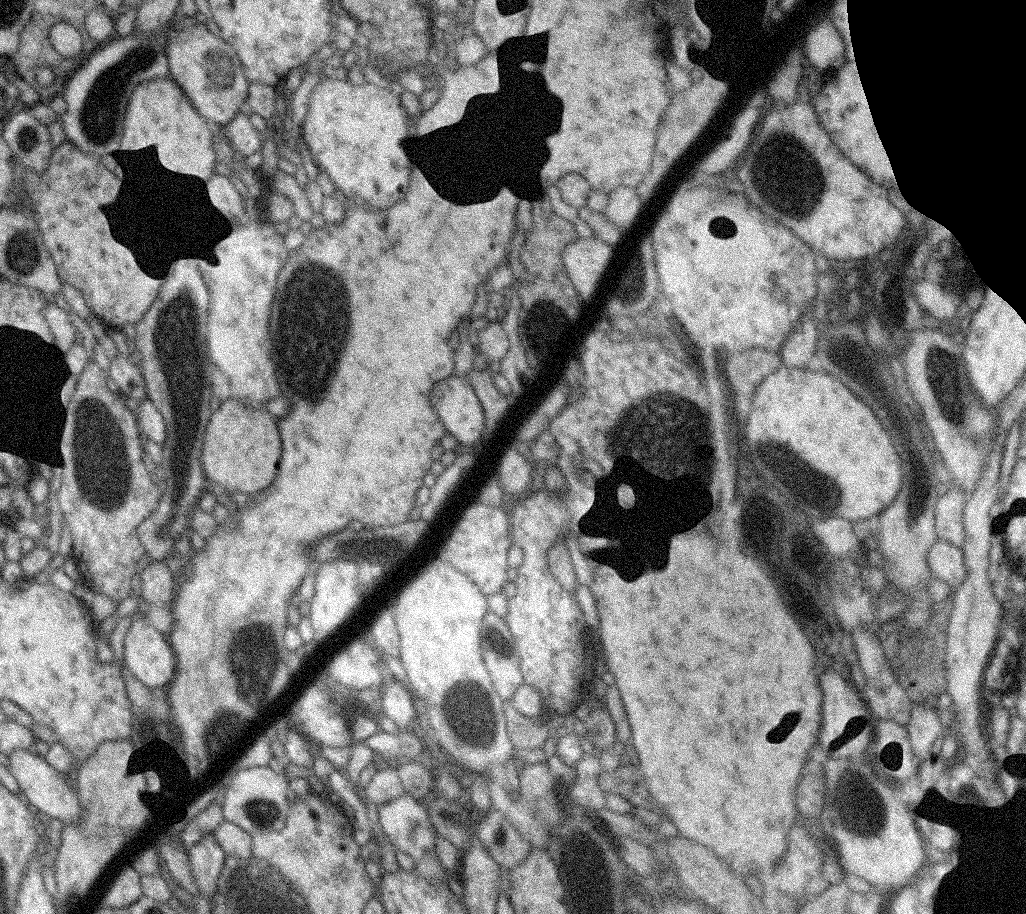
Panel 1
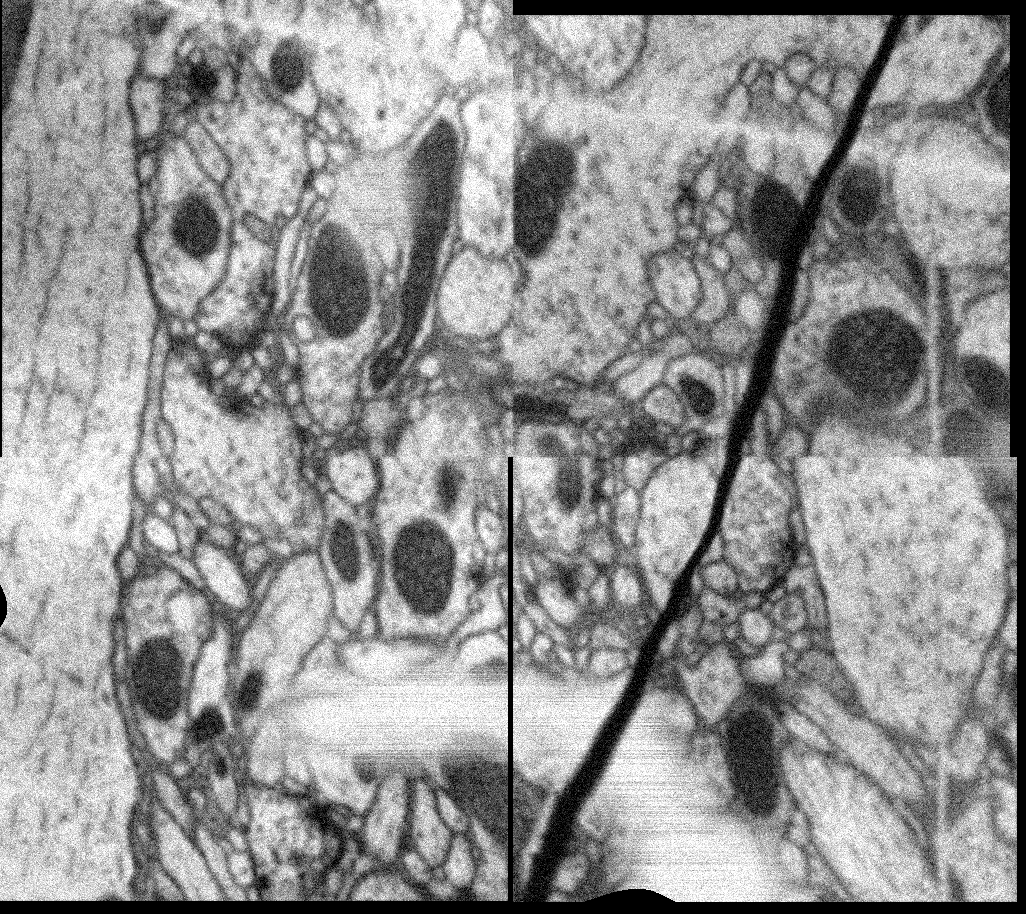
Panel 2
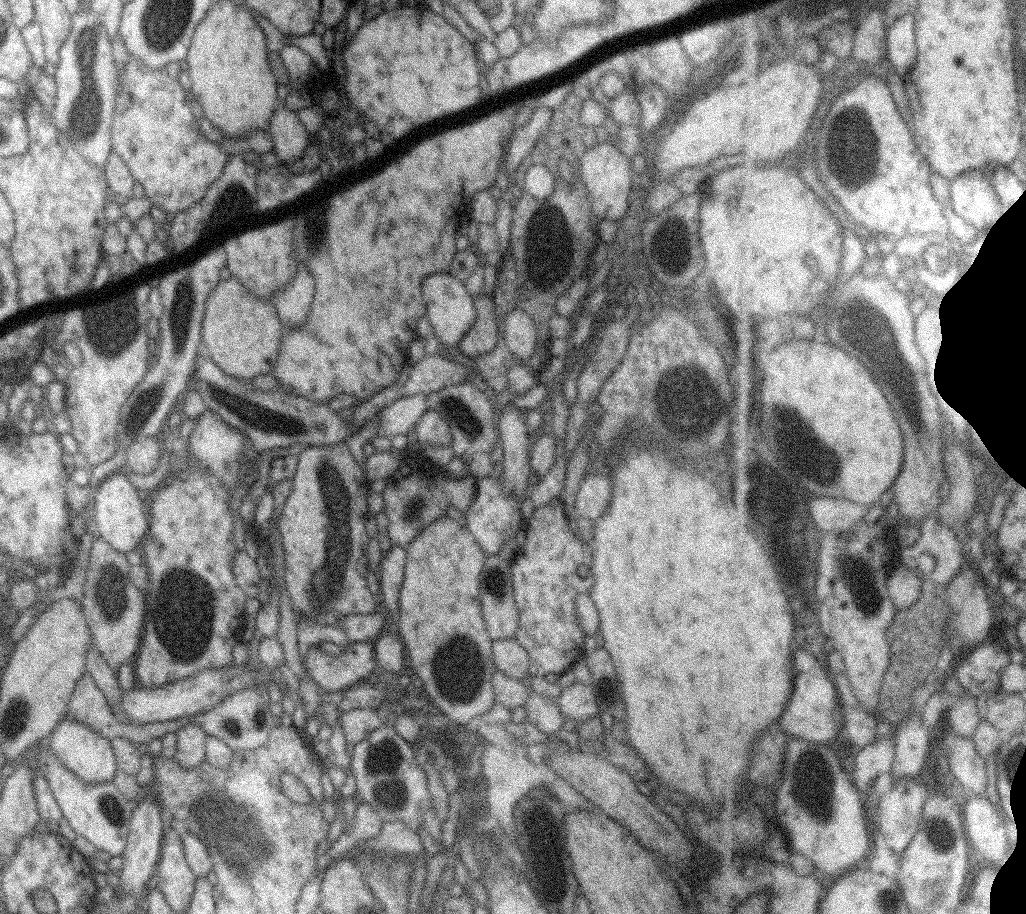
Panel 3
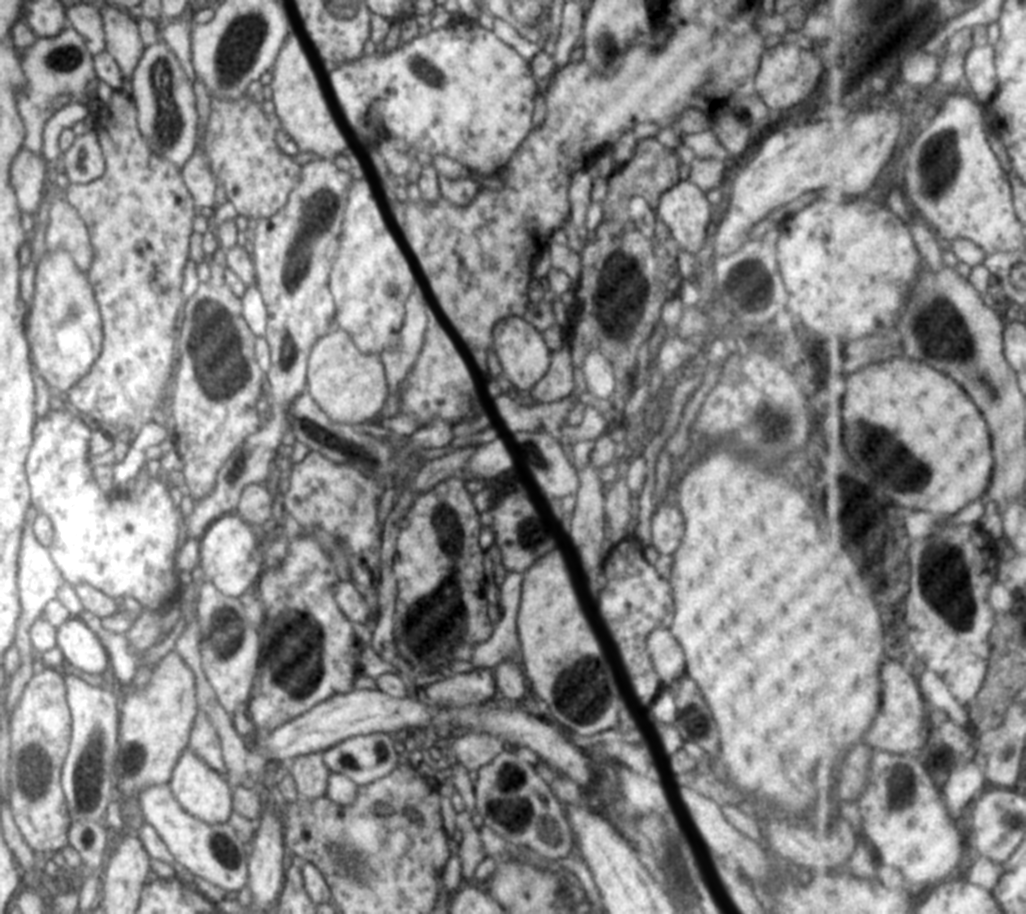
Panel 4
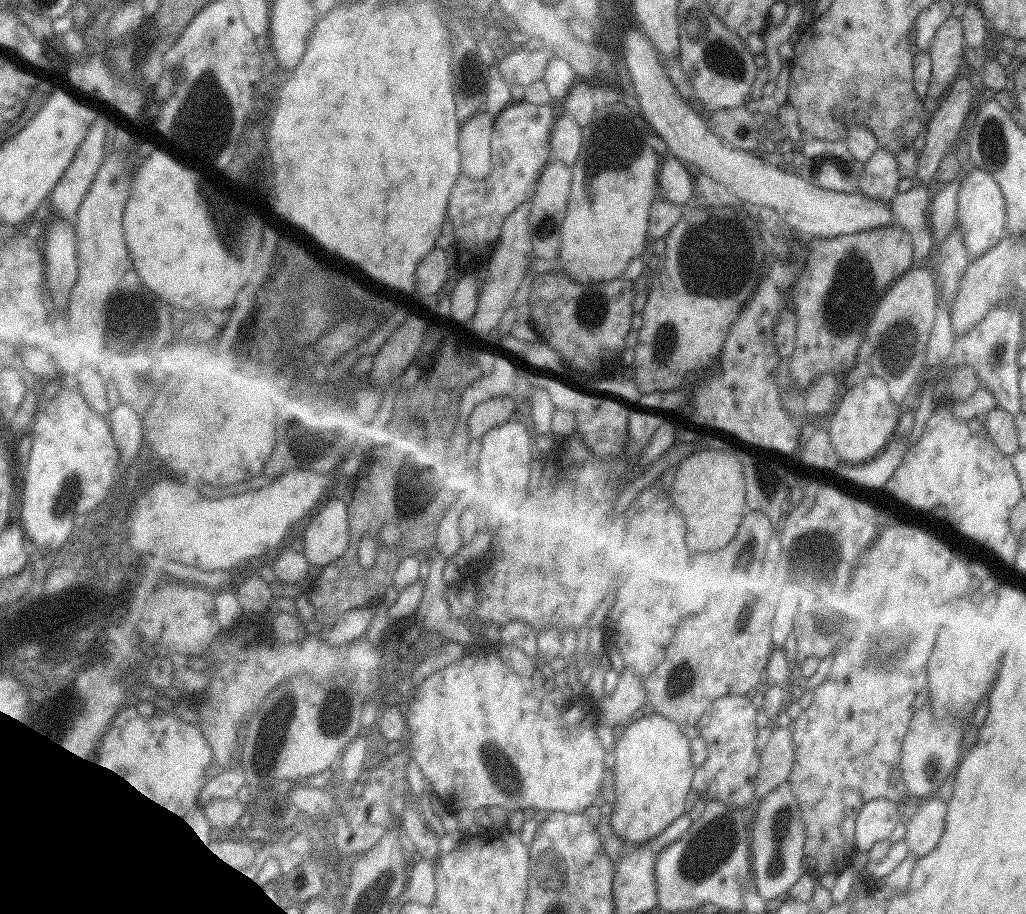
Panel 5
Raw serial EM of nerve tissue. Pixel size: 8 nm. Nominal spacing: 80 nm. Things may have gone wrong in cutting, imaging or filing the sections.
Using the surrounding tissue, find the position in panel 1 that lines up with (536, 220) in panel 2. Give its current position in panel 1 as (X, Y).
(308, 357)

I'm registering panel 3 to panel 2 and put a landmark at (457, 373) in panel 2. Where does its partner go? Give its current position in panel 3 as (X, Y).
(222, 406)

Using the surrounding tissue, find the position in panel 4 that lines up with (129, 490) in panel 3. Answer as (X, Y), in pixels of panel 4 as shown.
(240, 532)

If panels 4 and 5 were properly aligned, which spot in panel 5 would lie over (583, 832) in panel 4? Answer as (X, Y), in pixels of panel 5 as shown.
(664, 11)

